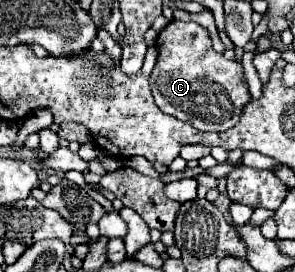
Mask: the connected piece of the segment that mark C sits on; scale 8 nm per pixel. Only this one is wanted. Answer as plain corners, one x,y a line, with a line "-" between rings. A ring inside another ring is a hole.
171,21
157,37
157,49
159,57
151,71
151,93
155,97
155,103
161,107
161,111
191,123
199,131
227,131
237,125
241,117
241,109
245,103
249,103
251,95
247,89
247,81
243,75
243,65
237,61
229,61
223,55
215,53
211,47
211,37
205,27
199,23
183,23
183,21

